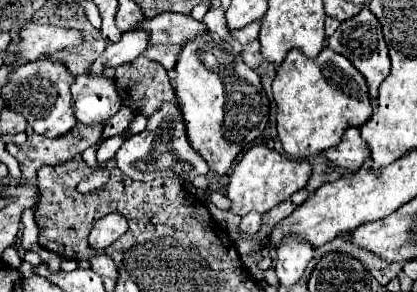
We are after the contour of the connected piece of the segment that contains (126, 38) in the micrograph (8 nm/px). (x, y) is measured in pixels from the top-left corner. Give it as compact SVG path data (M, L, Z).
M135 30L121 36L117 44L111 44L103 50L103 54L89 66L87 74L103 76L105 68L117 68L121 64L127 64L141 56L147 50L147 32Z

